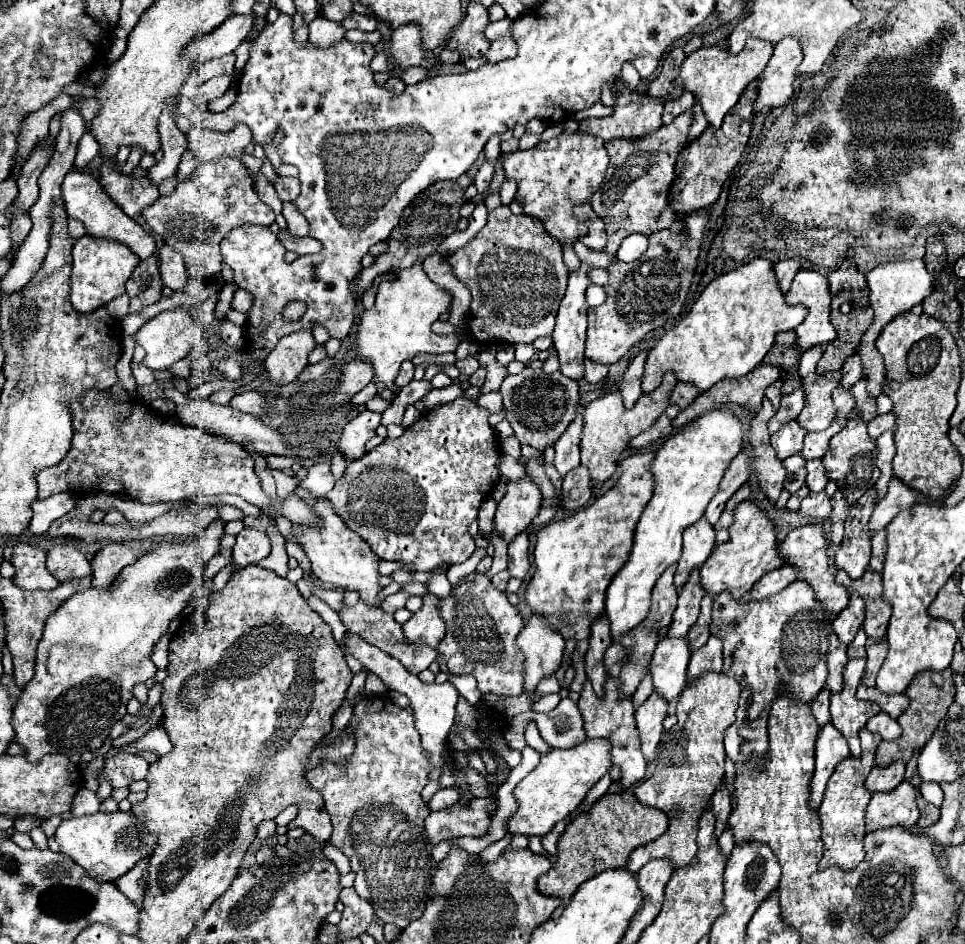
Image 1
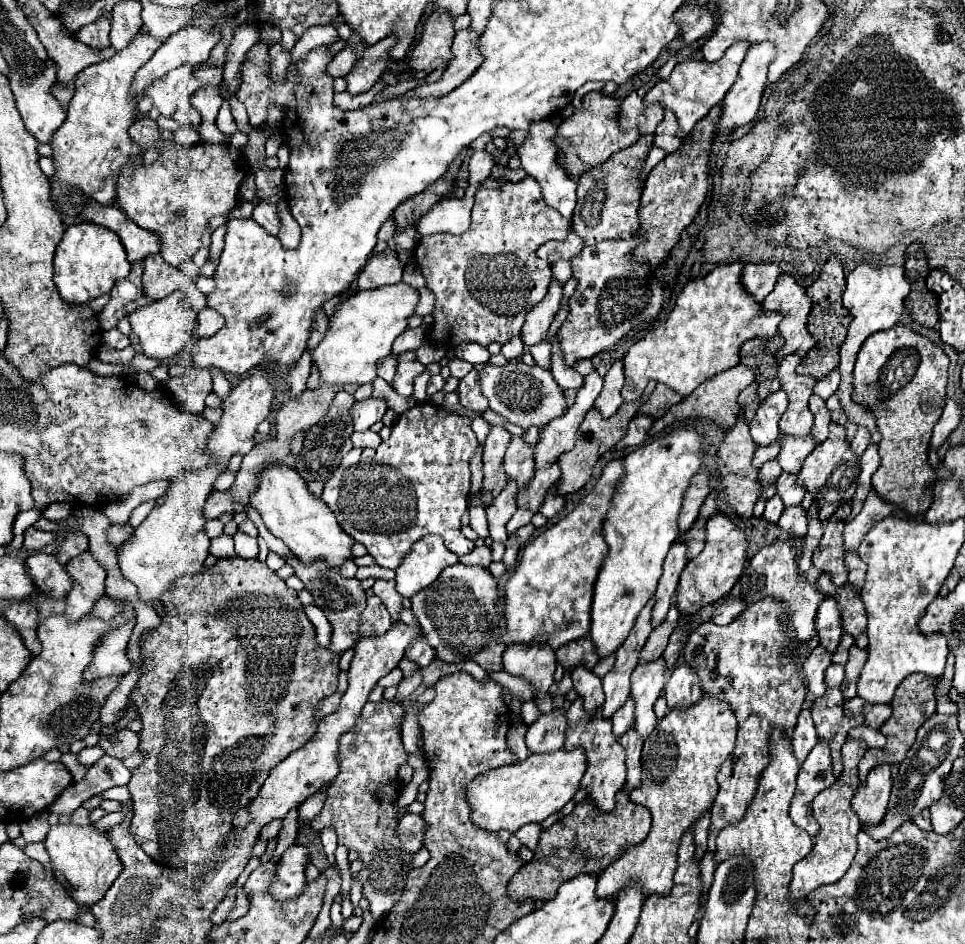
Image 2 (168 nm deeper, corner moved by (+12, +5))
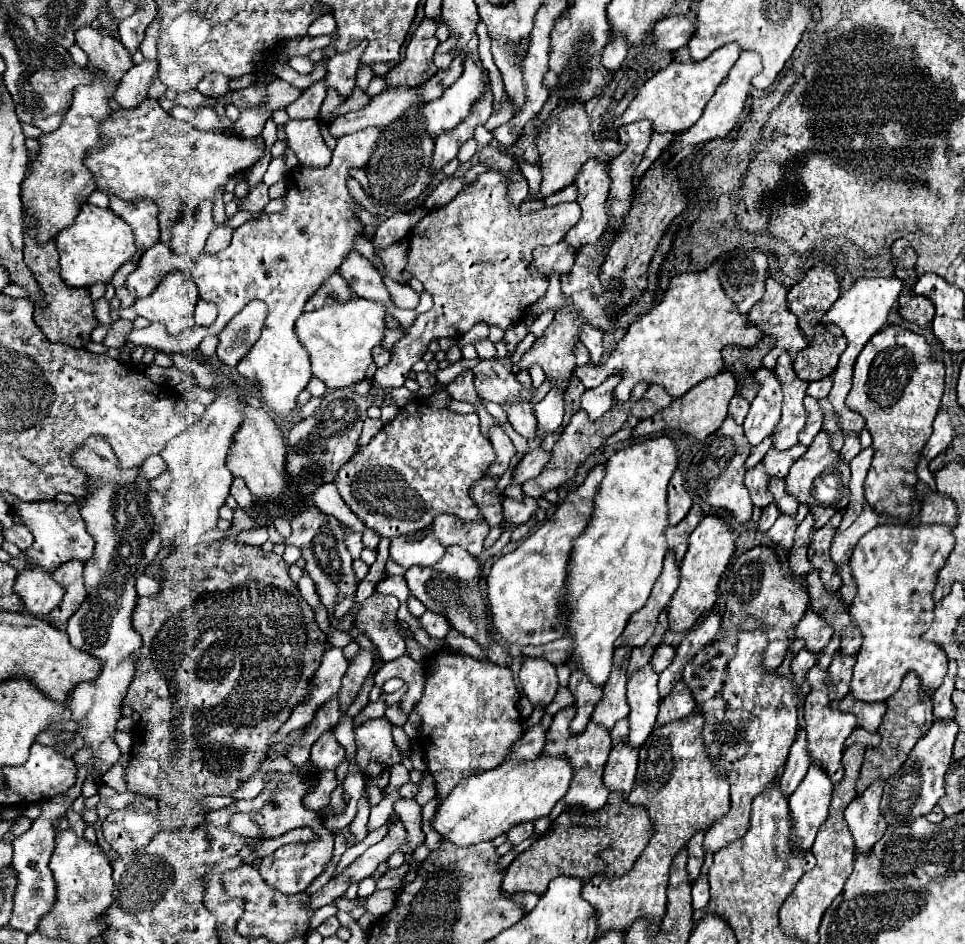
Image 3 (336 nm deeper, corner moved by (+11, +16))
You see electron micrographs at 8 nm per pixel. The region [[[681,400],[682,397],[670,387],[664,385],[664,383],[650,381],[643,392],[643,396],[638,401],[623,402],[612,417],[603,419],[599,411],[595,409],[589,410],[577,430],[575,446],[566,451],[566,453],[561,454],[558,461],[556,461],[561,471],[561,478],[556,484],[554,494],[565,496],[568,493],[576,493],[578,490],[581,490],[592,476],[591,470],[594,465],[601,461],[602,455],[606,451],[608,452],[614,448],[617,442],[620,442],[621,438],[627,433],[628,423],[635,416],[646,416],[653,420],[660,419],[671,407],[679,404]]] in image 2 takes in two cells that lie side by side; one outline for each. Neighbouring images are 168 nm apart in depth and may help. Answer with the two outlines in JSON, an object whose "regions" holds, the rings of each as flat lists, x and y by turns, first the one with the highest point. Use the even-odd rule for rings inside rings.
{"regions":[[[650,381,643,392,643,396,641,396,638,401,623,402,619,410,607,419,603,419,599,411,595,409,591,409,586,413,581,426,579,426,577,430,575,446,569,451,566,451,566,453,561,454,558,461,556,461,561,471,561,478,556,484,554,494,565,496,568,493,576,493,588,483,592,476,591,470,594,465,601,461,602,455,604,455,606,451,608,452,614,448,617,442,620,442,621,438,627,433,628,423,631,422,631,419,635,418,639,407,651,396,655,387,656,381]],[[656,383,651,396,639,407,636,416,646,416,653,420,663,417,671,407,679,404,682,397,664,383]]]}

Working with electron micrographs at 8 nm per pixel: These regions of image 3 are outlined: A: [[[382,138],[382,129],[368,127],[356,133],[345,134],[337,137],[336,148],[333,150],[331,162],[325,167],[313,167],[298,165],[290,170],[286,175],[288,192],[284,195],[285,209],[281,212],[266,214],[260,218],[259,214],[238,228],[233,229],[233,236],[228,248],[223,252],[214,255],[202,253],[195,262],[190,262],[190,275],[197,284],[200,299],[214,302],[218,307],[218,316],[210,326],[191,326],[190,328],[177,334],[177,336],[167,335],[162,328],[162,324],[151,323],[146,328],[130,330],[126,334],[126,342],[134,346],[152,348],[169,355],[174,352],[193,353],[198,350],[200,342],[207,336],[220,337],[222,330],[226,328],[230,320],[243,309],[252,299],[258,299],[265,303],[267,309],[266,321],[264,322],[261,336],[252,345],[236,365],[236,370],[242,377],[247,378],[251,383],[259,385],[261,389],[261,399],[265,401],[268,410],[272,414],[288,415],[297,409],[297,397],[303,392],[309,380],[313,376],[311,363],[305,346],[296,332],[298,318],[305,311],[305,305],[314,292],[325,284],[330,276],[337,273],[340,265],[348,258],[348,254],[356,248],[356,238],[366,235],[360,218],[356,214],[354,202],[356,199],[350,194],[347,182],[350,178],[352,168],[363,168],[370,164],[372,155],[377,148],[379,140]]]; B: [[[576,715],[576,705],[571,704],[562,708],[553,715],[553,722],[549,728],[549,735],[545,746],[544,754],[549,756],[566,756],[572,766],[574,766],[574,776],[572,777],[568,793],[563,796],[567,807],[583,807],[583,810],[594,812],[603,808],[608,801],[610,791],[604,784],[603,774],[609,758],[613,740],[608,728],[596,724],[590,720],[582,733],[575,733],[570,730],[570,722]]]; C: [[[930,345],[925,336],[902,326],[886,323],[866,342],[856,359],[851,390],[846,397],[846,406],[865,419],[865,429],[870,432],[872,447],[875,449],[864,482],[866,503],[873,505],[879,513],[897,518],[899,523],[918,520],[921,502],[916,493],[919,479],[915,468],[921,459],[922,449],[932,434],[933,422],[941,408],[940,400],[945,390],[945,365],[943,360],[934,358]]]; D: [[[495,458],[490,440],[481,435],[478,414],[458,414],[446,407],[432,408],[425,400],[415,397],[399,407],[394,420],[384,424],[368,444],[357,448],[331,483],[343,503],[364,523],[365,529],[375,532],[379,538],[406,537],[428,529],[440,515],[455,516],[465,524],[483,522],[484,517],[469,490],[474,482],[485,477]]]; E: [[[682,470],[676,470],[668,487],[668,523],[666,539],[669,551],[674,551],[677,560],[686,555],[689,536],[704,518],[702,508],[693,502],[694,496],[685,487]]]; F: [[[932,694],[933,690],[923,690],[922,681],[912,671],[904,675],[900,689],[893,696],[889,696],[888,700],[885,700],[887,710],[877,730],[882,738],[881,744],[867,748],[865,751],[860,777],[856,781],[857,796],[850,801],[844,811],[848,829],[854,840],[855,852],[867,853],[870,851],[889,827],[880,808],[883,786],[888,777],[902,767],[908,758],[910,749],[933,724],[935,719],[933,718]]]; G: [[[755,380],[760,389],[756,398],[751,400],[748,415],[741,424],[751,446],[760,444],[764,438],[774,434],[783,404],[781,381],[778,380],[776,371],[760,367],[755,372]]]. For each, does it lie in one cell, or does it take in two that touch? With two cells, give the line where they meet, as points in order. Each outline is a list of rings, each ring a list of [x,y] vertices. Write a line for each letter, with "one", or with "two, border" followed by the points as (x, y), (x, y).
A: one
B: one
C: one
D: one
E: two, border (693, 502), (687, 513), (679, 521), (669, 525)
F: two, border (885, 780), (880, 778), (874, 780), (857, 795)
G: one

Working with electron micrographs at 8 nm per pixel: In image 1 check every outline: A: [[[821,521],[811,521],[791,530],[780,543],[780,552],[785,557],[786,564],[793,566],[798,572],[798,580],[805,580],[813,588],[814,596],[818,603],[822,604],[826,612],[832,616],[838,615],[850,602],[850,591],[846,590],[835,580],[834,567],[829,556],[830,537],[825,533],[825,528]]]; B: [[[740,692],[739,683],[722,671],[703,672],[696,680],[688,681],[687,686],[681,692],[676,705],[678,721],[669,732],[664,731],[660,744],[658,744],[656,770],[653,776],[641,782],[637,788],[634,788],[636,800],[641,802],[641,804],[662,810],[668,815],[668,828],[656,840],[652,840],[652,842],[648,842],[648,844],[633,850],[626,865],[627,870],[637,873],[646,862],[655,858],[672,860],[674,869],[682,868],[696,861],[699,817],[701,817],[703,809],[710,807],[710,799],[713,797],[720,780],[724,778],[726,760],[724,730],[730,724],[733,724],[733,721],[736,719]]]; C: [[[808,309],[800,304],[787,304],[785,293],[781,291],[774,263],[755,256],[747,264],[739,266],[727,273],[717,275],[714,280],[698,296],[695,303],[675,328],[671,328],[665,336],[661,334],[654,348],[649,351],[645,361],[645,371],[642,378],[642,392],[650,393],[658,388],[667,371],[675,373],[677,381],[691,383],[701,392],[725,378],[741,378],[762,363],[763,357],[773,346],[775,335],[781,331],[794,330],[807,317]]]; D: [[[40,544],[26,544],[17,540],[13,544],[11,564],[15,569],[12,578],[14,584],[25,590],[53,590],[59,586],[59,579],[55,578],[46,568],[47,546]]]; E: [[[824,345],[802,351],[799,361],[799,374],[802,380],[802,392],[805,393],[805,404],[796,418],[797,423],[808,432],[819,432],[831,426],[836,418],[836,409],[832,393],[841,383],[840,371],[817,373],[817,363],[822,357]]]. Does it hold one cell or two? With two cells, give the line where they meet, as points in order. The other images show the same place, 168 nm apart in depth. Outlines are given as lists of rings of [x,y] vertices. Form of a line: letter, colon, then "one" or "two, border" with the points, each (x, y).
A: one
B: one
C: one
D: one
E: one

